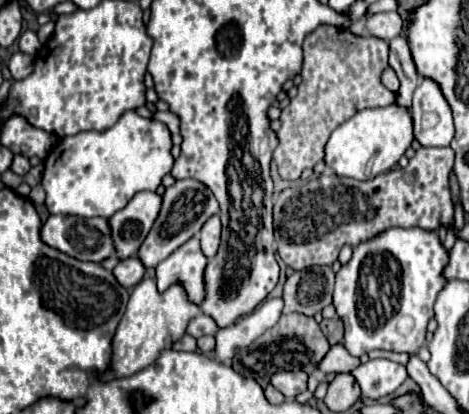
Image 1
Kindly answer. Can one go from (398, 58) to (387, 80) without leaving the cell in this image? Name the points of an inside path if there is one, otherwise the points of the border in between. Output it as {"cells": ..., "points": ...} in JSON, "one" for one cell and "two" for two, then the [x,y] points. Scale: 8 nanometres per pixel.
{"cells":"two","points":[[388,65],[391,68],[393,68],[393,70],[397,73],[397,76],[400,80],[399,90],[397,90],[397,93],[395,93]]}

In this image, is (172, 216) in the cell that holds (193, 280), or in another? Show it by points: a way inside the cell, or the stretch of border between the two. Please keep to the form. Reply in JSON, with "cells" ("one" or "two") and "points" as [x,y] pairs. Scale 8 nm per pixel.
{"cells":"two","points":[[152,271],[156,269],[159,262],[162,262],[167,256],[175,252],[189,238],[200,235]]}

